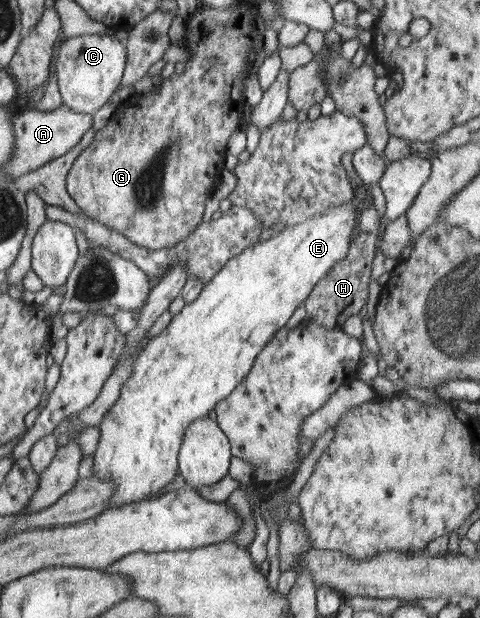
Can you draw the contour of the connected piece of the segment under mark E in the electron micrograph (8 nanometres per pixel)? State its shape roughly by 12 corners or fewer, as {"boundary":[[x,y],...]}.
{"boundary":[[349,201],[229,260],[98,426],[107,507],[175,480],[186,428],[347,256]]}

